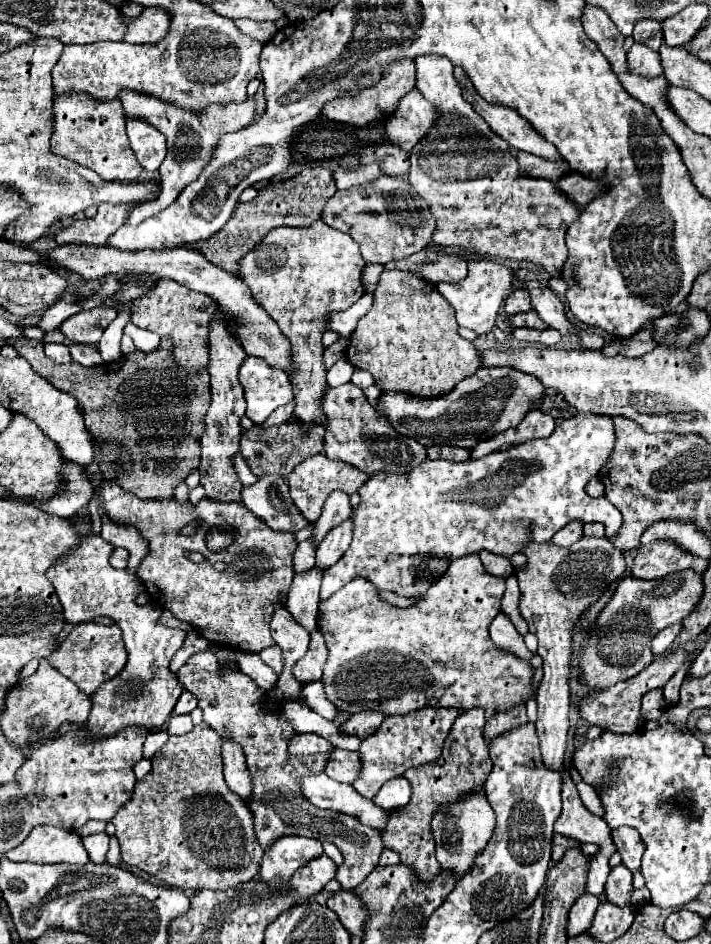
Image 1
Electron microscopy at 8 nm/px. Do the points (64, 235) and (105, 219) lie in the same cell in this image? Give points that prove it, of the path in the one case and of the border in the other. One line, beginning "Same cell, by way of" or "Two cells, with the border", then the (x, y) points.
Same cell, by way of (103, 222)

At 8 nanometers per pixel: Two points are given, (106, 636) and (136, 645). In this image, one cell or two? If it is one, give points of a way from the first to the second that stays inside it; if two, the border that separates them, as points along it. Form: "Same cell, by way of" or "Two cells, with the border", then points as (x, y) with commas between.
Two cells, with the border (96, 690), (107, 681), (113, 680), (113, 677), (116, 677), (126, 667), (128, 661), (122, 629), (116, 624)

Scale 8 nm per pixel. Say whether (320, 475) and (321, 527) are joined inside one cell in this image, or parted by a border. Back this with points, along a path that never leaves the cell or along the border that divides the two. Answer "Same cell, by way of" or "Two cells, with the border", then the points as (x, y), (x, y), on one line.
Two cells, with the border (312, 524), (321, 517), (325, 501), (331, 493), (347, 490), (350, 496)

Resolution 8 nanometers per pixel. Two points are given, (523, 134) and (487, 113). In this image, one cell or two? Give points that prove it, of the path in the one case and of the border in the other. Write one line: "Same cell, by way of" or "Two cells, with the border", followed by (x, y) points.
Same cell, by way of (504, 125)

